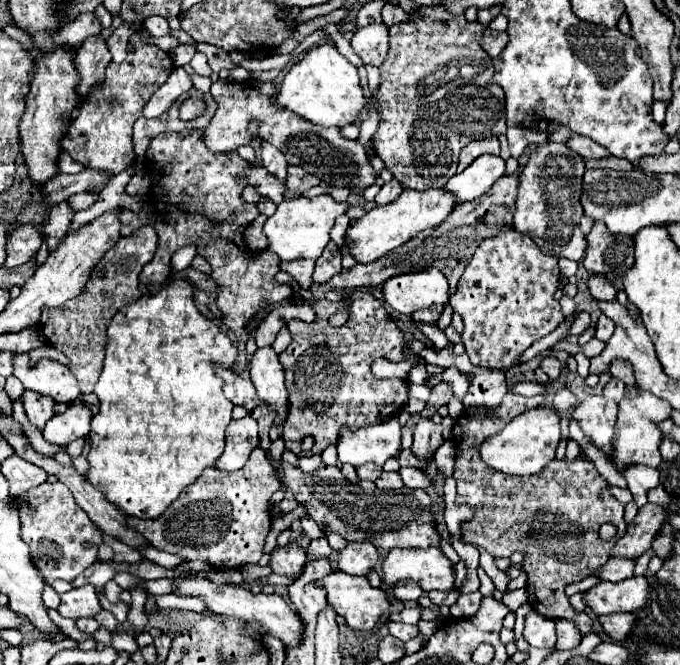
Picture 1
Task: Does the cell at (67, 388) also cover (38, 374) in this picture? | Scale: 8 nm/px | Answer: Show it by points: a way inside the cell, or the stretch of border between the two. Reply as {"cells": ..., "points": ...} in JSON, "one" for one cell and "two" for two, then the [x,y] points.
{"cells":"one","points":[[53,384]]}

